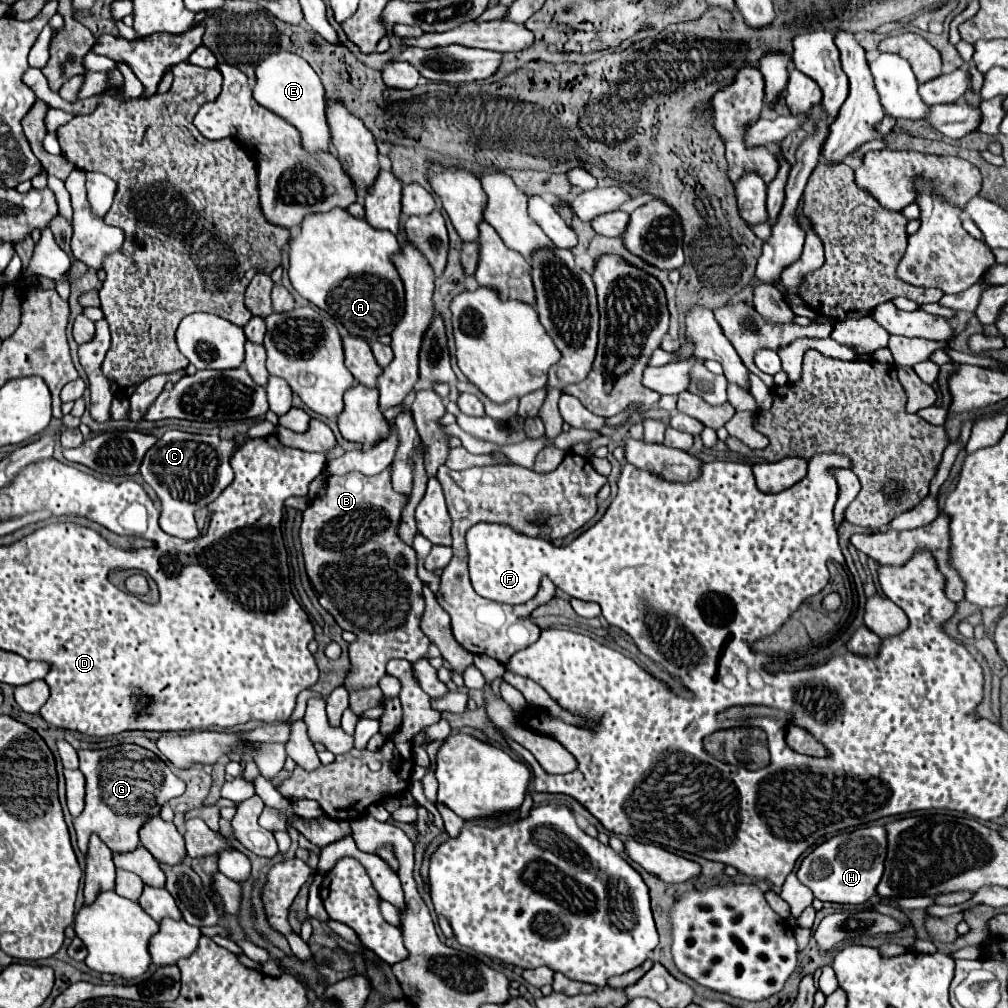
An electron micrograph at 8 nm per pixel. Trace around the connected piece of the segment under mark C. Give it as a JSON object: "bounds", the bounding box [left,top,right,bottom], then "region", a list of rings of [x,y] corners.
{"bounds":[140,429,238,541],"region":[[[170,429],[152,449],[146,451],[140,473],[162,503],[160,527],[164,533],[186,541],[200,537],[194,511],[212,503],[234,481],[230,457],[236,449],[238,443],[234,439],[224,441],[218,435],[194,435],[180,429]]]}

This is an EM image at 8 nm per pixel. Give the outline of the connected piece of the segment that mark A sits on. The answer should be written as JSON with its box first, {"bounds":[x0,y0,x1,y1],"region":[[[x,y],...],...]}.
{"bounds":[288,209,404,341],"region":[[[330,209],[326,213],[306,215],[300,223],[300,235],[292,237],[288,245],[290,283],[304,299],[330,313],[352,335],[366,341],[376,341],[380,333],[392,333],[396,321],[404,313],[404,285],[396,267],[390,261],[390,255],[398,253],[400,249],[396,235],[384,229],[374,229],[366,219],[356,219],[346,209]]]}

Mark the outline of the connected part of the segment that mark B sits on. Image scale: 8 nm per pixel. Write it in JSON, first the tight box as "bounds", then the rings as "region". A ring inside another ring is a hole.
{"bounds":[300,469,430,691],"region":[[[384,469],[384,471],[382,471],[382,473],[380,473],[380,475],[374,475],[374,477],[364,477],[364,475],[362,475],[362,473],[348,473],[348,475],[330,475],[330,477],[328,477],[328,483],[326,483],[326,495],[322,495],[322,497],[316,497],[316,499],[312,499],[312,501],[310,501],[310,505],[308,505],[308,507],[306,507],[306,509],[304,509],[304,513],[302,513],[302,525],[300,525],[300,545],[302,545],[302,555],[304,555],[304,565],[306,565],[306,573],[308,573],[308,579],[310,579],[310,583],[312,583],[312,587],[314,587],[314,591],[316,591],[316,593],[318,593],[318,601],[320,601],[320,605],[322,605],[322,607],[324,607],[324,609],[326,609],[326,611],[328,611],[328,613],[330,613],[330,615],[332,615],[332,617],[334,617],[334,619],[336,619],[336,623],[338,623],[338,625],[340,625],[340,627],[342,627],[342,629],[344,629],[344,631],[350,631],[350,633],[354,633],[354,635],[356,635],[356,641],[354,641],[354,643],[350,643],[350,647],[348,647],[348,653],[350,653],[350,663],[352,663],[352,673],[350,673],[350,675],[348,675],[348,679],[346,679],[346,681],[344,681],[344,687],[346,687],[346,689],[348,689],[348,691],[350,691],[350,689],[364,689],[364,687],[372,687],[372,685],[378,685],[378,681],[380,681],[380,677],[384,677],[384,669],[386,669],[386,663],[388,663],[388,661],[390,661],[390,659],[396,659],[396,657],[398,657],[398,659],[406,659],[406,661],[418,661],[418,659],[422,659],[422,657],[424,657],[424,655],[426,655],[426,651],[428,651],[428,647],[430,647],[430,641],[428,641],[428,637],[426,637],[426,635],[424,635],[424,633],[422,633],[422,629],[420,629],[420,617],[422,617],[422,613],[424,613],[424,599],[422,599],[422,581],[420,581],[420,579],[418,579],[418,575],[416,575],[416,551],[414,551],[414,549],[412,549],[412,547],[408,547],[408,545],[406,545],[406,543],[402,543],[402,541],[400,541],[400,537],[398,537],[398,533],[396,533],[396,531],[398,531],[398,521],[400,521],[400,511],[402,511],[402,505],[404,505],[404,501],[406,501],[406,497],[400,497],[400,493],[396,493],[396,491],[392,491],[392,487],[390,487],[390,469]],[[362,547],[368,547],[368,549],[366,549],[366,551],[362,551],[362,553],[358,553],[358,557],[356,557],[356,555],[354,555],[354,557],[352,557],[352,555],[350,555],[350,557],[348,557],[348,555],[346,555],[346,549],[352,549],[352,551],[356,551],[356,549],[362,549]]]}

